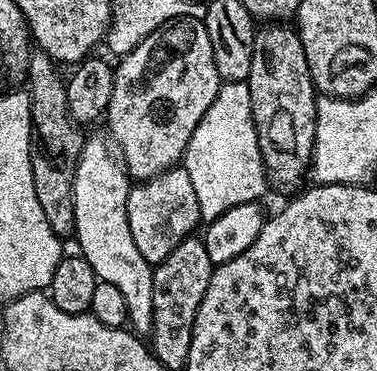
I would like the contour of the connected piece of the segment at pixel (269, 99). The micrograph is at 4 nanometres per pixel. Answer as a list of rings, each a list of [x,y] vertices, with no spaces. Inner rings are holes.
[[[285,24],[266,26],[269,26],[266,30],[256,31],[253,44],[251,72],[247,79],[251,112],[257,122],[257,143],[268,185],[289,196],[302,189],[301,181],[311,170],[319,95],[313,86],[307,56],[296,29],[289,27],[288,30]]]

